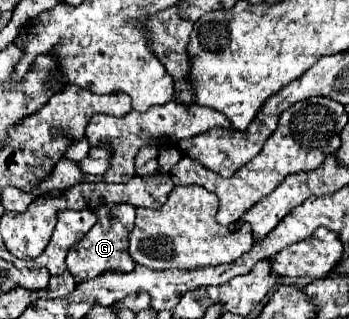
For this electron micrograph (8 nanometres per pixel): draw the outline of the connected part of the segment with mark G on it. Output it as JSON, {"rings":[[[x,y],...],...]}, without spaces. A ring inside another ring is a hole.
{"rings":[[[102,205],[100,209],[96,209],[98,223],[86,233],[82,241],[78,241],[70,249],[66,257],[68,271],[72,273],[76,283],[86,281],[90,277],[98,277],[98,273],[106,273],[106,269],[122,273],[130,273],[130,269],[134,269],[136,261],[128,253],[128,235],[130,229],[134,227],[134,213],[136,209],[132,205]]]}

